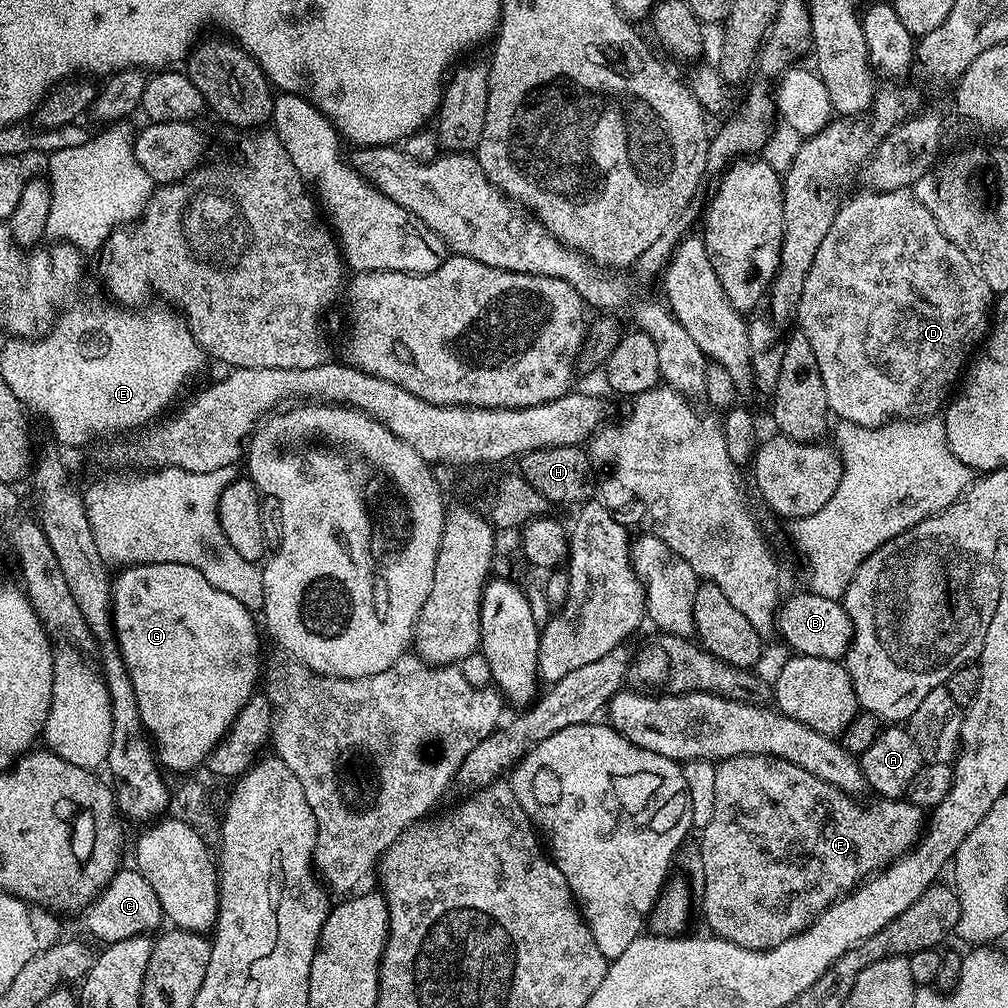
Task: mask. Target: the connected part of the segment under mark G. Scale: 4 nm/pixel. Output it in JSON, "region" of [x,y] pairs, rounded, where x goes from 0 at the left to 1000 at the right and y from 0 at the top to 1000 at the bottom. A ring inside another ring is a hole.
{"region":[[[161,558],[160,560],[132,560],[130,562],[123,562],[118,564],[119,572],[116,570],[114,574],[111,576],[111,616],[113,617],[113,621],[115,622],[115,636],[119,638],[119,648],[121,649],[121,653],[125,657],[125,661],[127,662],[127,668],[129,669],[129,673],[133,677],[133,688],[137,692],[137,704],[139,705],[139,711],[141,712],[141,716],[143,717],[143,721],[150,733],[154,735],[157,739],[157,752],[158,755],[166,762],[173,762],[177,766],[185,766],[188,762],[194,762],[203,757],[205,755],[206,749],[210,747],[211,742],[214,741],[214,737],[217,736],[222,729],[226,727],[226,725],[230,722],[230,717],[236,712],[236,708],[240,704],[240,700],[244,700],[244,696],[250,691],[255,689],[256,683],[254,683],[254,678],[259,678],[260,675],[260,663],[258,667],[258,631],[254,628],[254,619],[256,623],[256,615],[255,612],[251,609],[248,604],[240,599],[240,597],[236,597],[236,593],[232,593],[229,589],[224,589],[224,585],[220,585],[218,583],[217,578],[208,576],[202,572],[203,564],[201,563],[195,562],[193,560],[178,560],[177,558]]]}

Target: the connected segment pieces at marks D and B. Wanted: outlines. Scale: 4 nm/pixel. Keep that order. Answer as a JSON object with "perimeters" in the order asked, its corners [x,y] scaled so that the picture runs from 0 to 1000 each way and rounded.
{"perimeters":[[[[899,187],[882,190],[857,189],[861,190],[853,190],[850,194],[843,195],[842,198],[840,195],[834,201],[819,236],[815,236],[815,244],[812,244],[812,252],[808,252],[808,261],[804,264],[804,272],[800,272],[800,284],[796,284],[792,317],[800,335],[804,335],[804,344],[808,346],[808,355],[812,355],[812,367],[815,371],[815,383],[819,383],[822,410],[833,417],[843,417],[860,425],[871,425],[886,415],[912,417],[919,413],[927,413],[938,404],[950,374],[957,368],[956,356],[960,352],[962,352],[961,354],[965,352],[966,346],[977,336],[978,330],[981,328],[982,311],[986,306],[986,292],[982,288],[982,284],[978,284],[978,280],[972,275],[970,268],[966,268],[966,264],[962,264],[958,252],[954,252],[954,248],[950,248],[950,244],[946,244],[946,240],[942,240],[942,236],[938,236],[938,232],[931,224],[927,212],[923,212],[923,208],[919,208],[919,204],[915,204],[915,200],[911,200],[908,189]]],[[[799,585],[777,596],[772,604],[772,631],[779,635],[790,649],[833,655],[840,648],[846,633],[845,619],[833,595],[813,591]]]]}

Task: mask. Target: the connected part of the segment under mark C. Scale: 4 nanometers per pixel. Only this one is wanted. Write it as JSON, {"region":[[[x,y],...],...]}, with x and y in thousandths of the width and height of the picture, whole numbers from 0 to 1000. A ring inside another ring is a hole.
{"region":[[[134,863],[115,865],[113,871],[97,886],[95,892],[82,902],[82,909],[84,919],[97,932],[103,933],[99,935],[104,938],[121,935],[121,931],[154,926],[160,920],[159,913],[161,917],[164,912],[161,899],[157,895],[157,887],[153,887],[153,879],[149,879],[149,875],[145,875],[142,867]]]}

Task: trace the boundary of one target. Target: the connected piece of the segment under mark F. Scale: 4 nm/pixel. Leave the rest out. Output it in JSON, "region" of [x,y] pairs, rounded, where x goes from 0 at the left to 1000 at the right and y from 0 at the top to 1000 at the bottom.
{"region":[[[729,750],[723,754],[713,755],[708,768],[708,808],[704,808],[704,815],[700,815],[700,819],[693,826],[694,839],[692,838],[695,865],[698,868],[698,913],[706,920],[703,922],[717,933],[723,933],[737,940],[747,940],[753,944],[757,940],[767,940],[772,938],[772,935],[780,935],[780,931],[804,920],[812,907],[815,907],[829,893],[860,873],[866,865],[881,860],[895,846],[908,841],[919,817],[918,803],[912,802],[910,798],[904,798],[899,792],[873,792],[868,795],[870,798],[865,798],[862,802],[856,802],[853,796],[852,793],[831,784],[823,776],[808,772],[808,768],[796,764],[796,760],[788,760],[788,756],[780,756],[771,750]]]}

